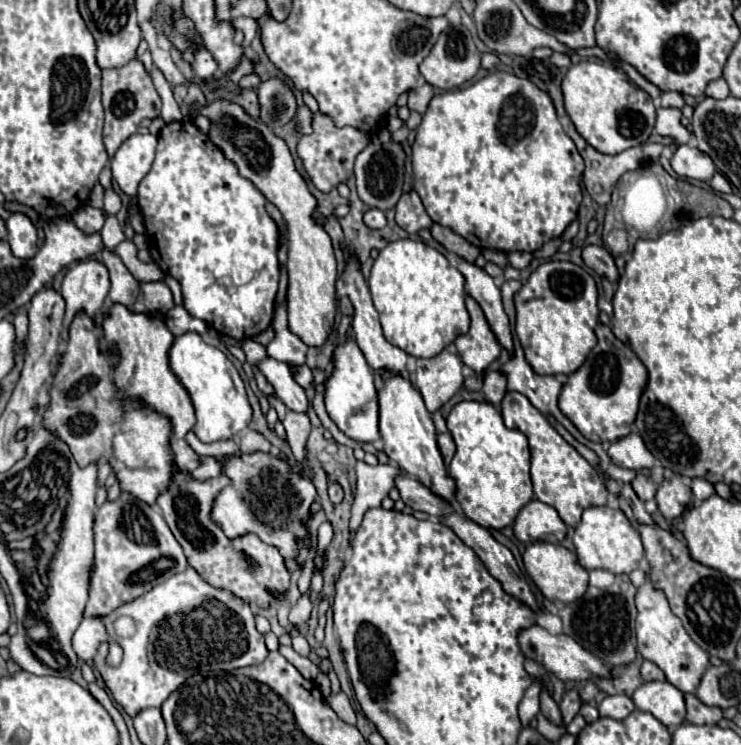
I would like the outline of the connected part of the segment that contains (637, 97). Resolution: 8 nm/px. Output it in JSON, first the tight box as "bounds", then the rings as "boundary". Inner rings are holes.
{"bounds":[563,62,655,154],"boundary":[[[577,62],[563,78],[563,96],[569,118],[579,134],[603,154],[619,154],[627,148],[645,144],[655,126],[651,96],[641,90],[621,68],[599,62]]]}

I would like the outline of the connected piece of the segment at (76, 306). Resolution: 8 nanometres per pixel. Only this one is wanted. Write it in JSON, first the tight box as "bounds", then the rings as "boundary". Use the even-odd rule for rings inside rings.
{"bounds":[61,258,109,344],"boundary":[[[91,258],[85,262],[77,262],[67,270],[61,286],[61,296],[65,298],[67,304],[65,326],[61,334],[63,344],[67,342],[73,318],[79,312],[85,312],[89,318],[95,318],[95,314],[101,312],[105,306],[107,292],[109,292],[109,272],[101,260]]]}

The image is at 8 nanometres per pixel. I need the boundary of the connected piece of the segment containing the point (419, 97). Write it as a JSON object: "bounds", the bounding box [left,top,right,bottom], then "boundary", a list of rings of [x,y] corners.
{"bounds":[407,84,433,114],"boundary":[[[421,84],[421,86],[409,90],[407,106],[409,106],[409,110],[417,110],[423,114],[427,110],[431,98],[433,98],[433,88],[429,84]]]}

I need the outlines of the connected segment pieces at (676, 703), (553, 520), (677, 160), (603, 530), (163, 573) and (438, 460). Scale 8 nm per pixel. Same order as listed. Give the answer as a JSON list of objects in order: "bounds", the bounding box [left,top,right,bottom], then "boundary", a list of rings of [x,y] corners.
[{"bounds":[633,682,685,728],"boundary":[[[645,682],[633,692],[637,710],[653,714],[667,728],[675,728],[685,720],[685,700],[669,682]]]},{"bounds":[513,498,567,542],"boundary":[[[533,498],[521,508],[513,522],[513,534],[519,542],[561,542],[567,534],[567,526],[559,518],[557,510],[545,502]]]},{"bounds":[671,144,715,182],"boundary":[[[681,144],[677,148],[677,152],[671,158],[671,166],[679,176],[705,180],[705,182],[711,180],[711,176],[715,174],[713,160],[705,152],[689,144]]]},{"bounds":[573,506,643,574],"boundary":[[[589,506],[583,510],[583,518],[573,534],[573,544],[577,560],[585,570],[603,568],[613,574],[629,574],[631,570],[639,568],[643,558],[641,536],[621,510],[613,510],[609,506]]]},{"bounds":[85,492,185,616],"boundary":[[[121,492],[117,500],[107,500],[95,512],[95,572],[85,612],[87,616],[107,616],[185,568],[185,554],[159,508],[145,504],[129,492]]]},{"bounds":[375,368,455,502],"boundary":[[[387,368],[375,370],[375,378],[381,384],[377,388],[377,402],[379,402],[379,432],[385,442],[383,450],[385,454],[399,464],[403,472],[409,476],[417,476],[419,482],[423,482],[427,488],[431,488],[437,496],[441,496],[447,502],[453,502],[455,498],[455,482],[449,478],[441,452],[437,448],[437,434],[431,420],[429,410],[425,408],[425,402],[421,398],[421,392],[411,384],[409,378],[391,372]]]}]

